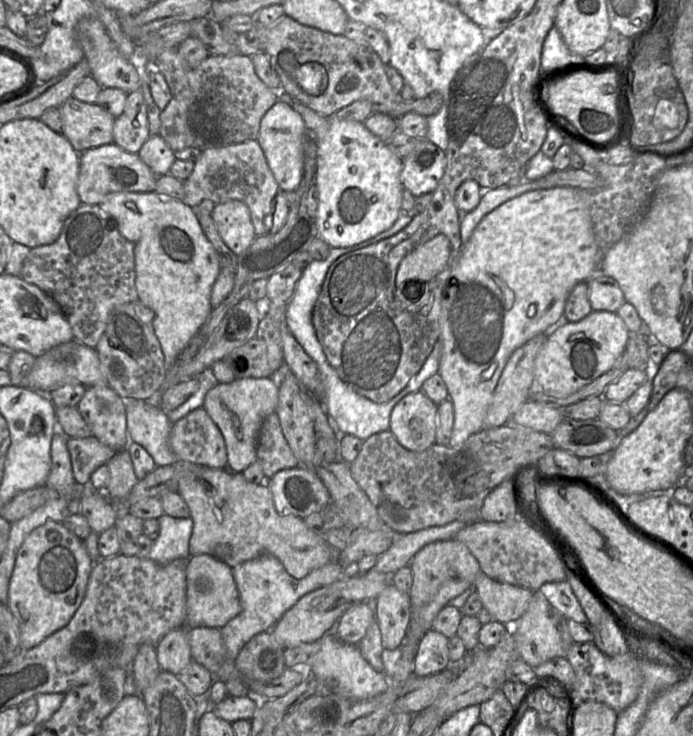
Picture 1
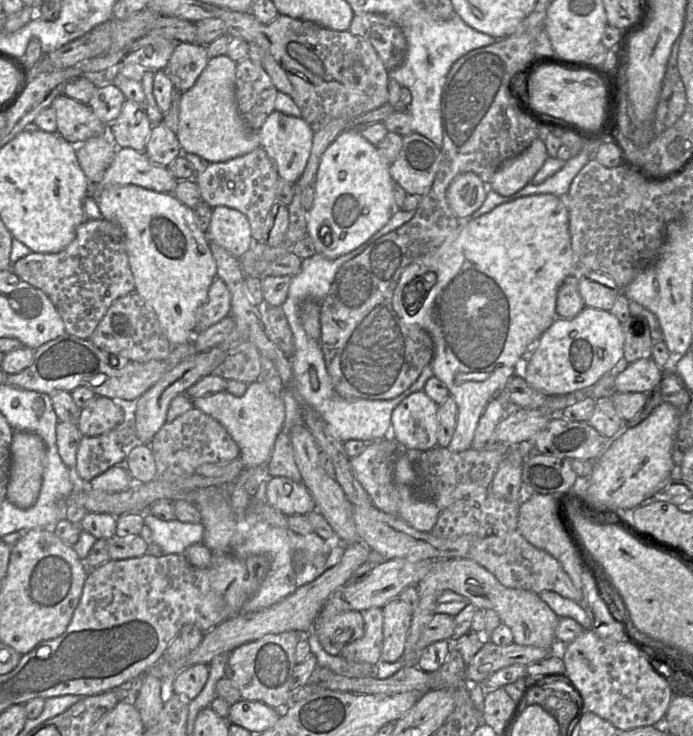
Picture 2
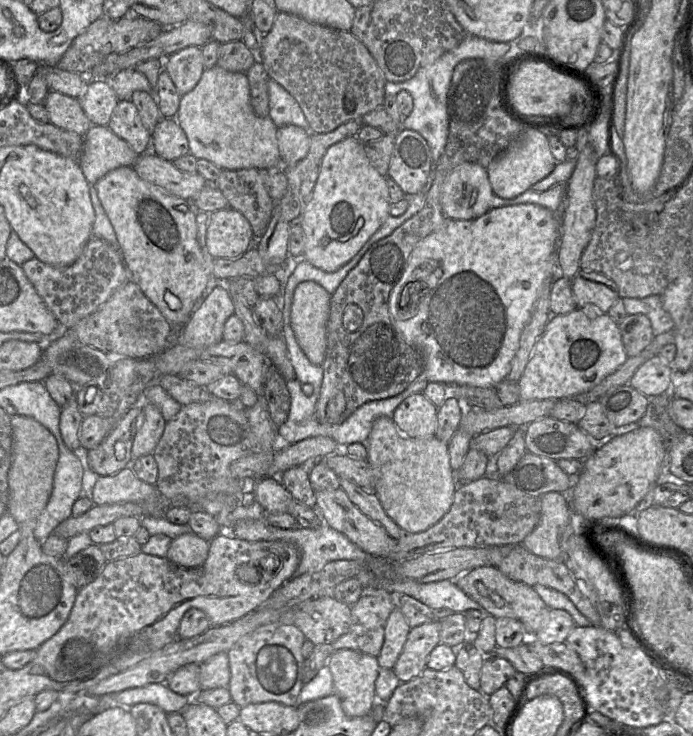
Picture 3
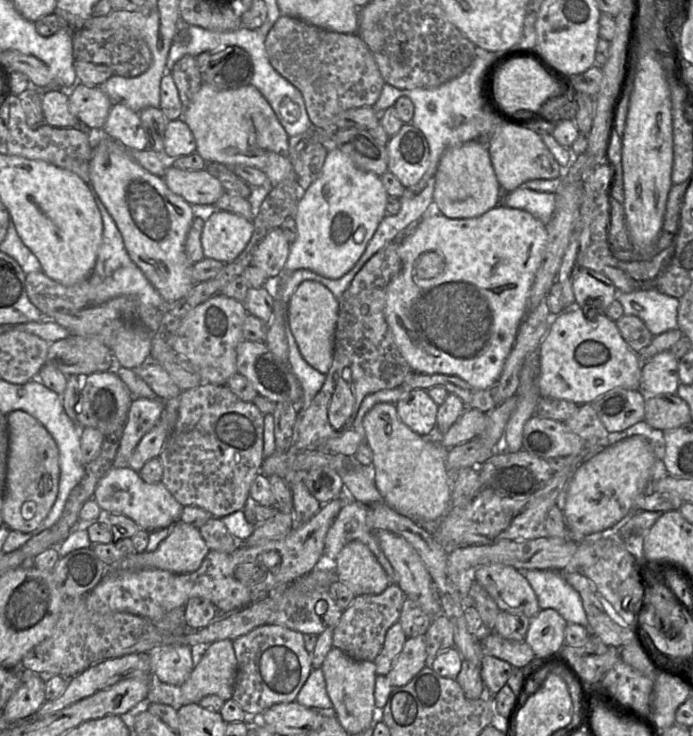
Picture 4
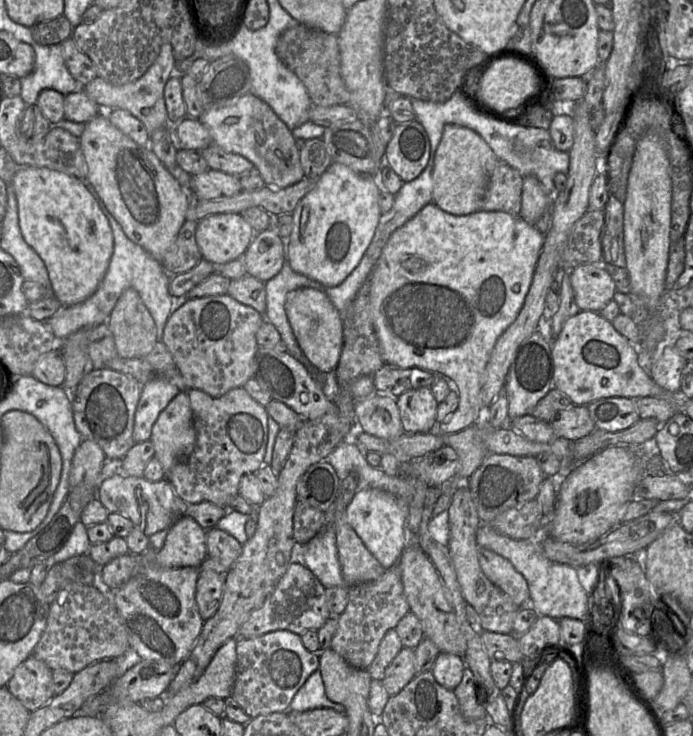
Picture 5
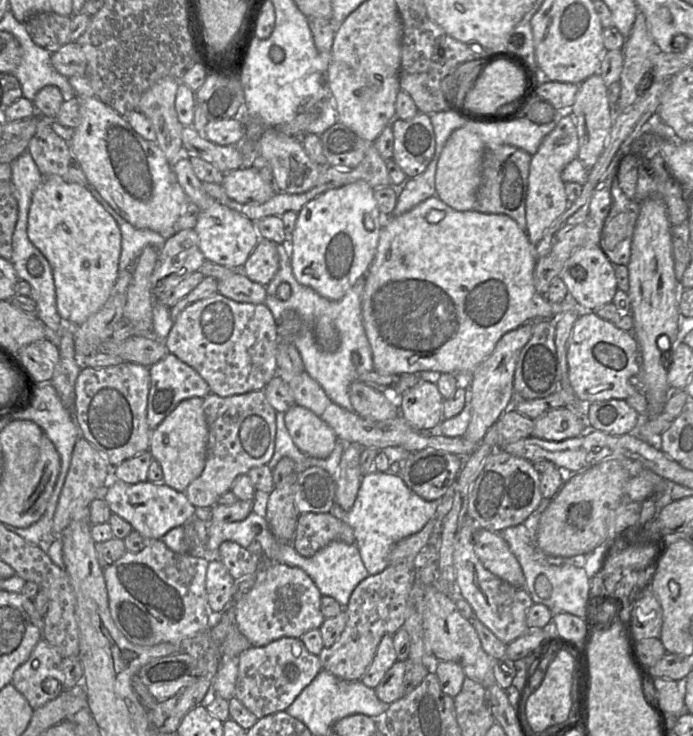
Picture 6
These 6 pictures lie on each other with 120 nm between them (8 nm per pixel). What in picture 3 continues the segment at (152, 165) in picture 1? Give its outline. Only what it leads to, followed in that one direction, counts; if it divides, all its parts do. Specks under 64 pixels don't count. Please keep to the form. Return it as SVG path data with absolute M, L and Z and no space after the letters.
M162 118L151 134L149 152L167 160L174 161L189 153L187 136L176 118Z

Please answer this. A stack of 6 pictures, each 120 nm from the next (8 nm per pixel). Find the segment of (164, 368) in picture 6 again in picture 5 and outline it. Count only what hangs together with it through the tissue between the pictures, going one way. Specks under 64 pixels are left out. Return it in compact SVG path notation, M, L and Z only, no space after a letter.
M178 370L168 374L155 374L143 384L134 415L132 433L134 442L150 440L152 427L160 413L177 394L187 390Z

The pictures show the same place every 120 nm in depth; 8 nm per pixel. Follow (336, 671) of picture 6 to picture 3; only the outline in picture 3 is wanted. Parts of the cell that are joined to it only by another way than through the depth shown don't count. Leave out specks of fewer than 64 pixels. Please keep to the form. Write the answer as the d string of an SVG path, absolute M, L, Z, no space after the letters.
M388 588L366 590L351 606L349 630L332 644L332 651L350 649L377 658L384 643L387 619L396 607L396 597Z

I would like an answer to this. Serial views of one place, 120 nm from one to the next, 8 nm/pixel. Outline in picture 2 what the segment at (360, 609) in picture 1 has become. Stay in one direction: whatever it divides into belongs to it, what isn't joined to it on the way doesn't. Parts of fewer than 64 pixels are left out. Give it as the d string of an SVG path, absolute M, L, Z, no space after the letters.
M350 610L335 615L328 621L314 623L313 629L323 649L330 655L340 655L342 648L358 639L365 632L360 611Z

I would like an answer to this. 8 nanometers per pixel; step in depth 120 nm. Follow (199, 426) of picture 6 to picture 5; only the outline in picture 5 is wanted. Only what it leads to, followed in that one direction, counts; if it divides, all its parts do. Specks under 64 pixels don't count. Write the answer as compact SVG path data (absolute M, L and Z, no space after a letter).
M187 392L177 394L160 413L152 427L150 441L165 477L179 460L190 454L195 446L196 431Z

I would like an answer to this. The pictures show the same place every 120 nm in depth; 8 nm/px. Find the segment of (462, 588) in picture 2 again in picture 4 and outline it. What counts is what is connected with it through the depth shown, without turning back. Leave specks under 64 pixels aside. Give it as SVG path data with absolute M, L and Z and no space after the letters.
M503 564L480 566L473 571L473 579L487 591L501 611L524 615L529 619L534 618L540 611L536 594L529 582L512 566Z

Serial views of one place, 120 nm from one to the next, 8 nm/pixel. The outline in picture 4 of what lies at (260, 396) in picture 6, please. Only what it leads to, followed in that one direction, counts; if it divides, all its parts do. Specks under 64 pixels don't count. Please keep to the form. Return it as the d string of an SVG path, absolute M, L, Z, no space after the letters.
M200 384L183 390L178 397L178 417L158 456L162 465L161 483L182 506L196 506L212 517L222 518L243 510L249 491L260 473L263 456L264 415L252 403L239 399L227 386Z

